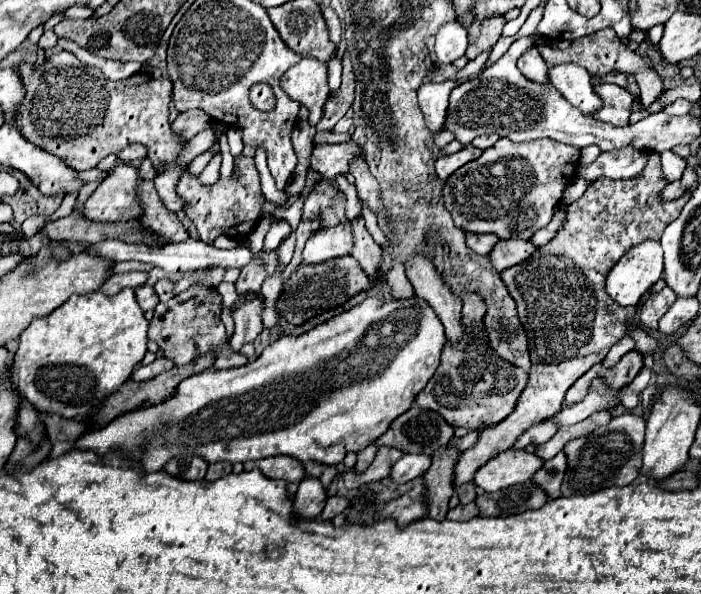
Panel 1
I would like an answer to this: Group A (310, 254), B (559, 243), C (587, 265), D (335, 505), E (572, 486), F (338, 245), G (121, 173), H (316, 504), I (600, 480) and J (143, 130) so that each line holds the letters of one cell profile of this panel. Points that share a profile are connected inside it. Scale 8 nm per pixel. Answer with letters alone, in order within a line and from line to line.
A F
B C
D
E I
G
H
J

